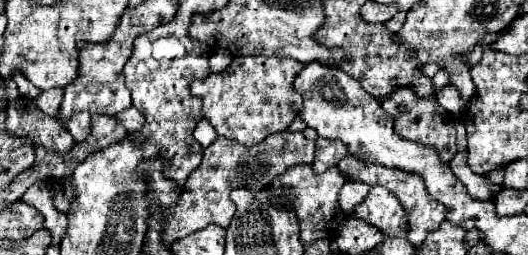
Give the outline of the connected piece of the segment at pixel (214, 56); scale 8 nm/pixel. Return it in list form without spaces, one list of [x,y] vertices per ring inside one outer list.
[[[221,47],[219,49],[213,49],[211,51],[211,59],[209,59],[209,69],[211,73],[221,73],[229,67],[231,63],[231,53],[229,51],[223,51]]]

